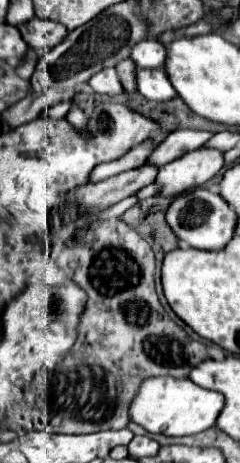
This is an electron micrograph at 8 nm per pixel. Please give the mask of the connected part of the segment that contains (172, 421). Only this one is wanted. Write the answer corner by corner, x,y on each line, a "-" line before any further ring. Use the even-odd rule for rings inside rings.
154,376
146,378
136,398
130,404
128,416
132,422
140,424
152,434
164,436
190,436
202,430
208,430
216,424
216,414
220,414
224,406
224,396
218,392
210,392
192,384
188,378
172,378
172,376

